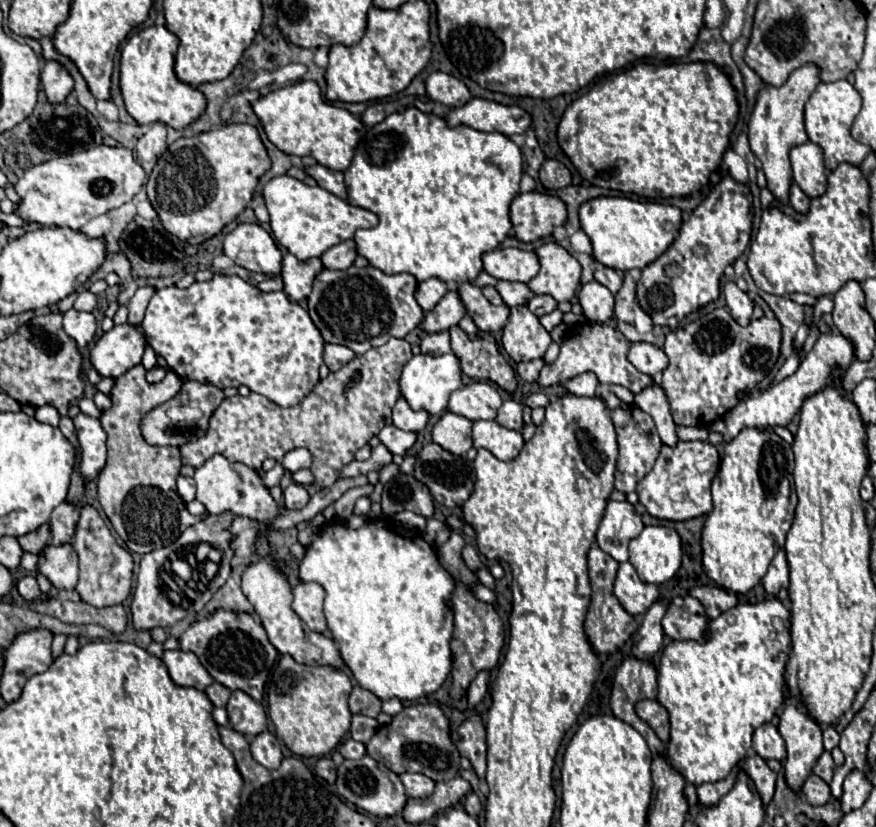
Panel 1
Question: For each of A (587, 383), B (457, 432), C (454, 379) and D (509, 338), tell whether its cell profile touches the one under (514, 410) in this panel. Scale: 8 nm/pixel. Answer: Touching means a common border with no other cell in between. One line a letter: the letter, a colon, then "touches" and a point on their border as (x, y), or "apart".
A: apart
B: apart
C: apart
D: apart

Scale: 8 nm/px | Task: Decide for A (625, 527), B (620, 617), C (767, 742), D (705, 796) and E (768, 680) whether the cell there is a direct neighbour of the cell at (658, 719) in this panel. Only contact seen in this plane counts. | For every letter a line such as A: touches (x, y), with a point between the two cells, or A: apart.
A: apart
B: apart
C: apart
D: apart
E: touches (668, 718)

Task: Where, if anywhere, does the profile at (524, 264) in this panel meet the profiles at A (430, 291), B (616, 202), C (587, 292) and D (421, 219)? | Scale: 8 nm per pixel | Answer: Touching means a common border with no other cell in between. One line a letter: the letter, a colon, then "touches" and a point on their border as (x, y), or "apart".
A: apart
B: apart
C: apart
D: touches (484, 253)

